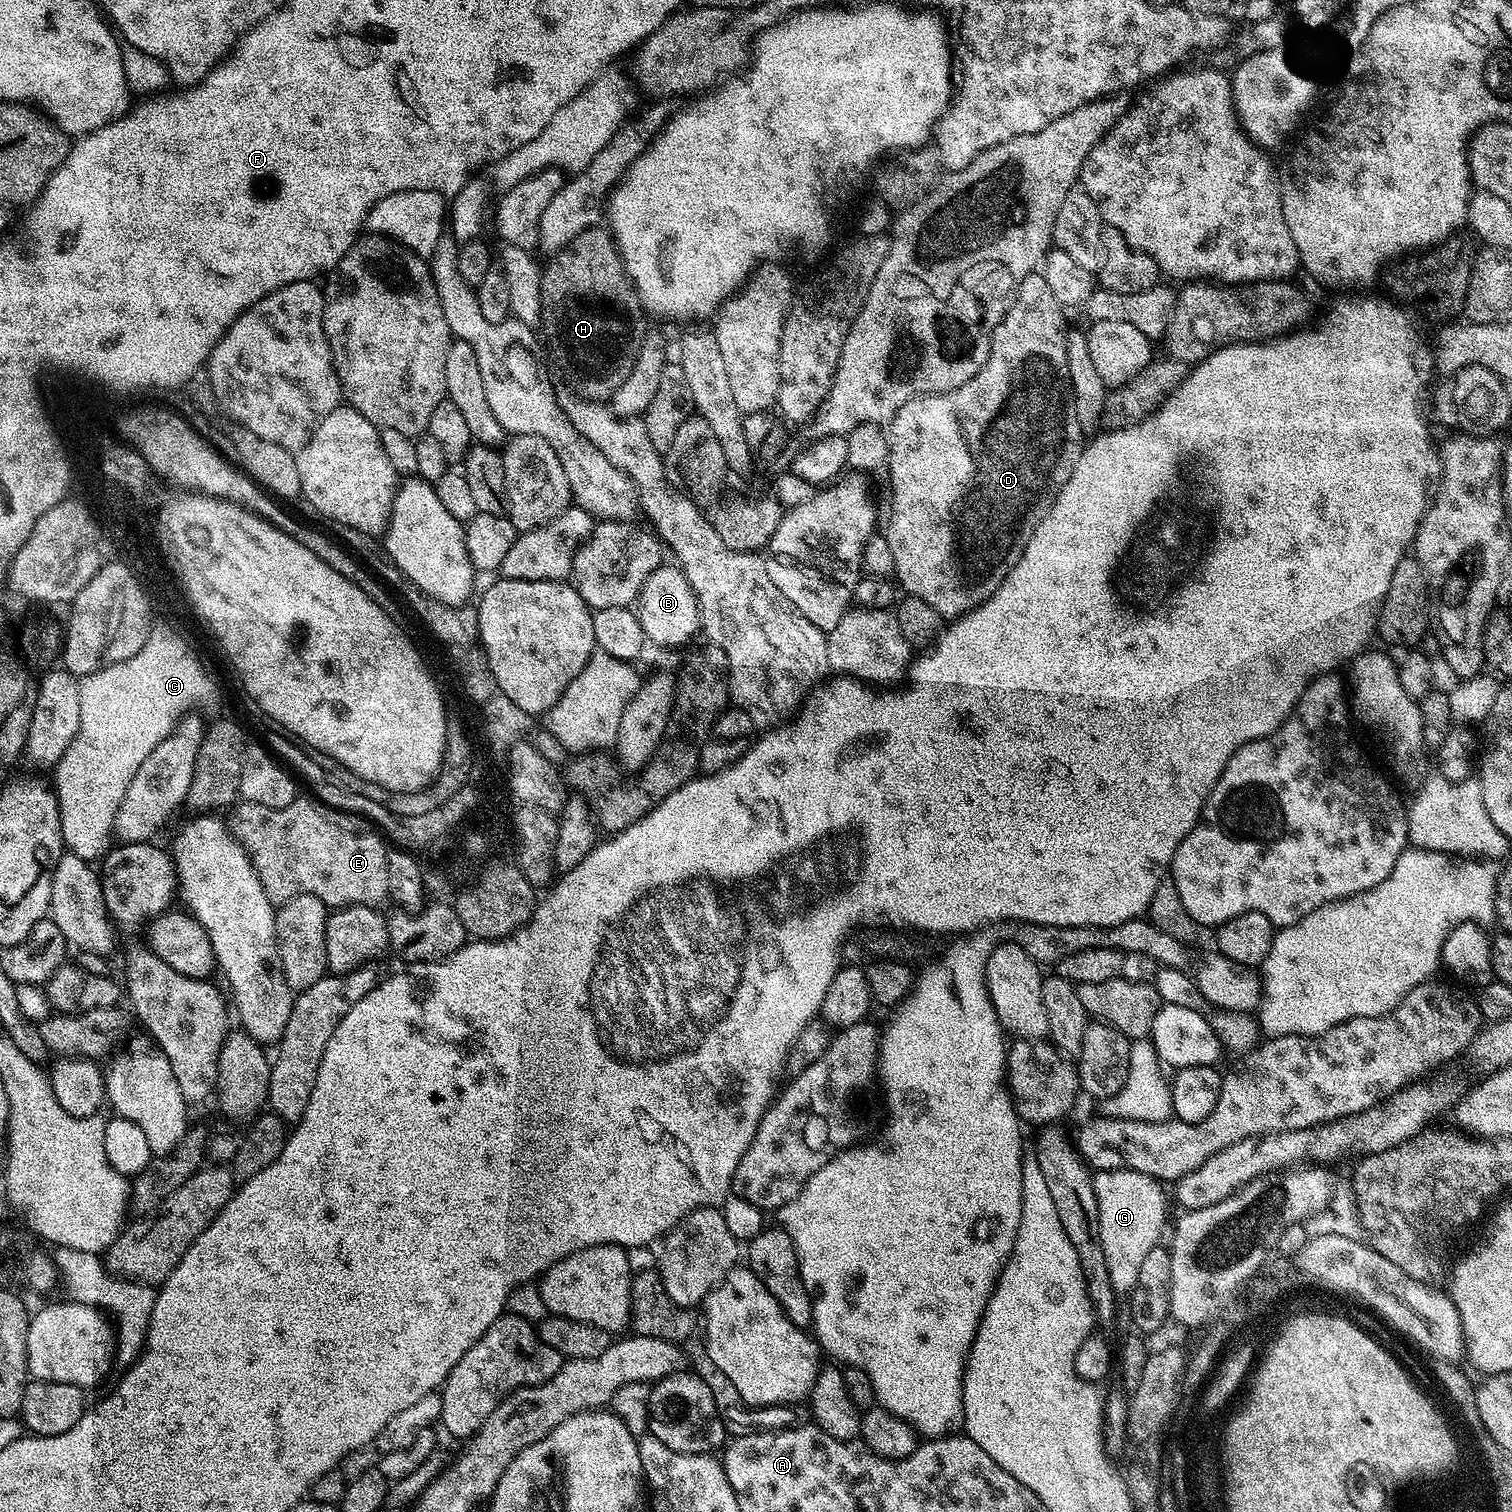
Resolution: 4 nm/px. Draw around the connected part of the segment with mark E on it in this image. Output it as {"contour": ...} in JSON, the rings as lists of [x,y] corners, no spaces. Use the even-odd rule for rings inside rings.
{"contour":[[[297,798],[290,802],[290,806],[281,808],[240,802],[235,805],[234,811],[236,813],[232,816],[232,825],[230,822],[232,837],[252,861],[252,871],[260,880],[264,893],[268,895],[269,904],[279,906],[295,896],[313,896],[332,910],[350,908],[354,904],[379,909],[380,903],[389,899],[389,849],[384,848],[385,841],[379,835],[359,836],[358,833],[343,828],[332,817],[335,815],[331,811],[325,810],[312,798]]]}

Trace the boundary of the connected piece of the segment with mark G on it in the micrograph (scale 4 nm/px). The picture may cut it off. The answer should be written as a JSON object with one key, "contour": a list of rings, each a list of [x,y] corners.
{"contour":[[[1132,1169],[1097,1171],[1093,1175],[1095,1201],[1098,1204],[1097,1236],[1107,1266],[1113,1293],[1124,1296],[1138,1280],[1139,1267],[1150,1250],[1157,1247],[1166,1216],[1163,1185],[1150,1175]]]}

